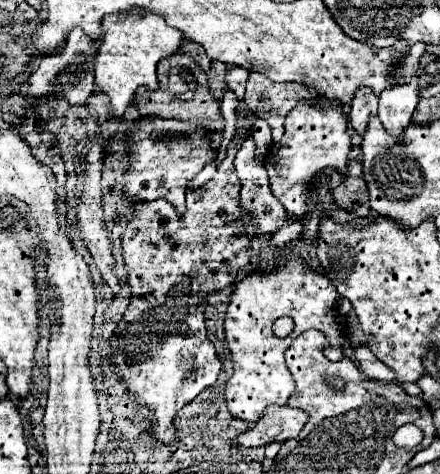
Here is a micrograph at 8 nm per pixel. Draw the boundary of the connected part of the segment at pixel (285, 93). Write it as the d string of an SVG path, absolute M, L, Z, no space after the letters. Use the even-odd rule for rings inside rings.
M250 72L246 86L246 104L254 114L264 114L271 128L274 143L279 142L284 135L283 120L288 110L302 98L312 98L312 90L298 84L276 84L260 72ZM276 110L276 111L274 111ZM280 112L280 115L279 113Z

